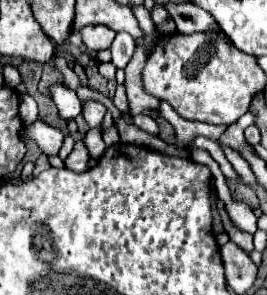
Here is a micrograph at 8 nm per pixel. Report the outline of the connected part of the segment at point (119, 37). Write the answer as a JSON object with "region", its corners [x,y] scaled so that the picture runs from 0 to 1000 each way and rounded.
{"region":[[[449,108],[434,115],[419,156],[412,156],[412,176],[419,176],[419,217],[449,237],[464,237],[479,224],[479,210],[494,203],[502,190],[502,169],[509,169],[509,142],[487,115],[472,108]]]}

